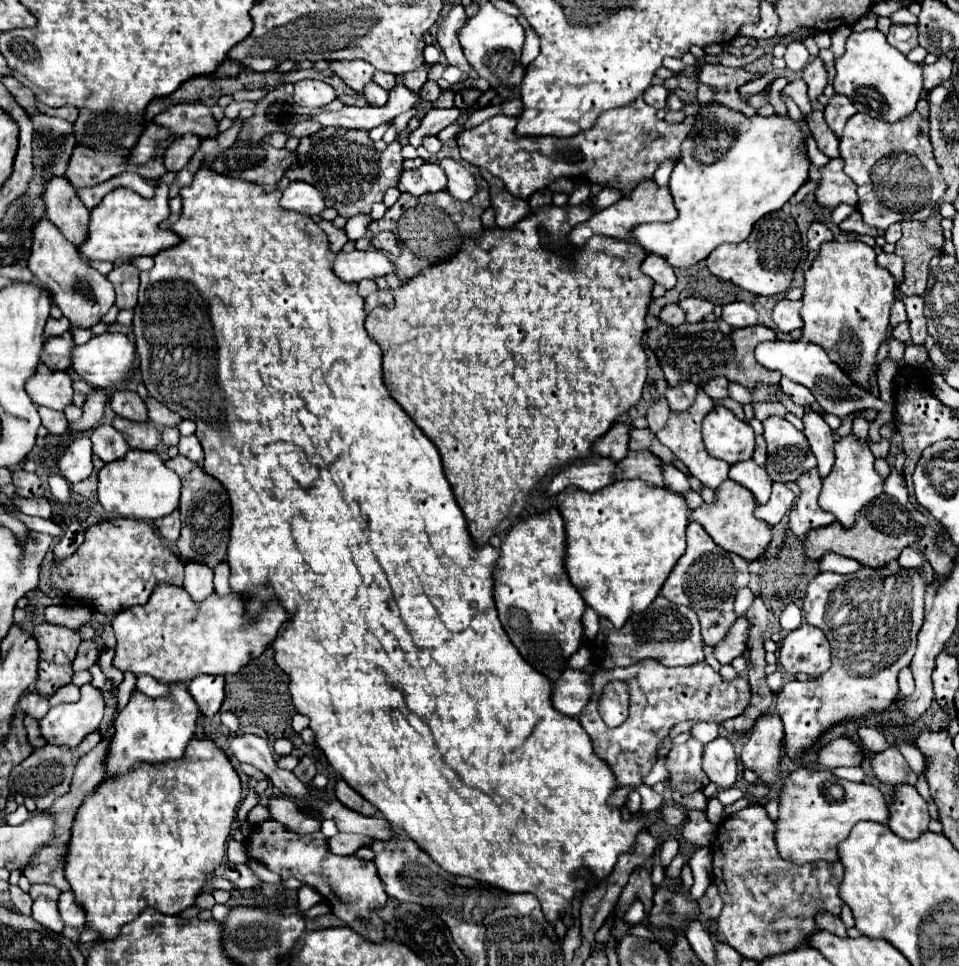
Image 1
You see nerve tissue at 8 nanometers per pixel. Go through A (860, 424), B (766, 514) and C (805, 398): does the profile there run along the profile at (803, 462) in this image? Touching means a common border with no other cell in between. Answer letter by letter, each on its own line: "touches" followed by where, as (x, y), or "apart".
A: apart
B: touches (780, 480)
C: apart

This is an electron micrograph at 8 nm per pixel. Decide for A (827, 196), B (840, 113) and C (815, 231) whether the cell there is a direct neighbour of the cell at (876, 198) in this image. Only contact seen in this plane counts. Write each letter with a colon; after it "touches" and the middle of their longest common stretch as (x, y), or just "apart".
A: touches (852, 180)
B: touches (846, 123)
C: apart

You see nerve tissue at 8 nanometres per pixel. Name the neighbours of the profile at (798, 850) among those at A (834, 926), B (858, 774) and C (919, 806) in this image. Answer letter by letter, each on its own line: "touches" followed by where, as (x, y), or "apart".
A: apart
B: touches (846, 778)
C: touches (889, 812)

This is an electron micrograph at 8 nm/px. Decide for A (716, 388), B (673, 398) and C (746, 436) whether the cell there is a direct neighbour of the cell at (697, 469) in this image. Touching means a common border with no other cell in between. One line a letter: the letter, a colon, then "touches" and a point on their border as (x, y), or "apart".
A: touches (707, 394)
B: touches (691, 406)
C: touches (703, 442)

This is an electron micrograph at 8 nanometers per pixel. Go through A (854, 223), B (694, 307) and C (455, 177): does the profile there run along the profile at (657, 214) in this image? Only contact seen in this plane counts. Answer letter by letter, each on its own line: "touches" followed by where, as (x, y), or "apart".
A: apart
B: apart
C: apart

